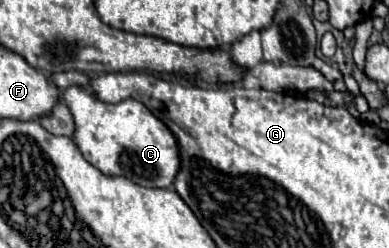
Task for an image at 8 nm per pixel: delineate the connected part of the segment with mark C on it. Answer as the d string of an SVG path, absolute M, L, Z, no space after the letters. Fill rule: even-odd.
M71 86L63 94L75 120L75 144L83 152L85 160L107 176L123 176L139 186L147 188L171 188L181 168L179 144L175 136L159 118L147 110L141 102L127 98L119 104L105 104L91 92Z

